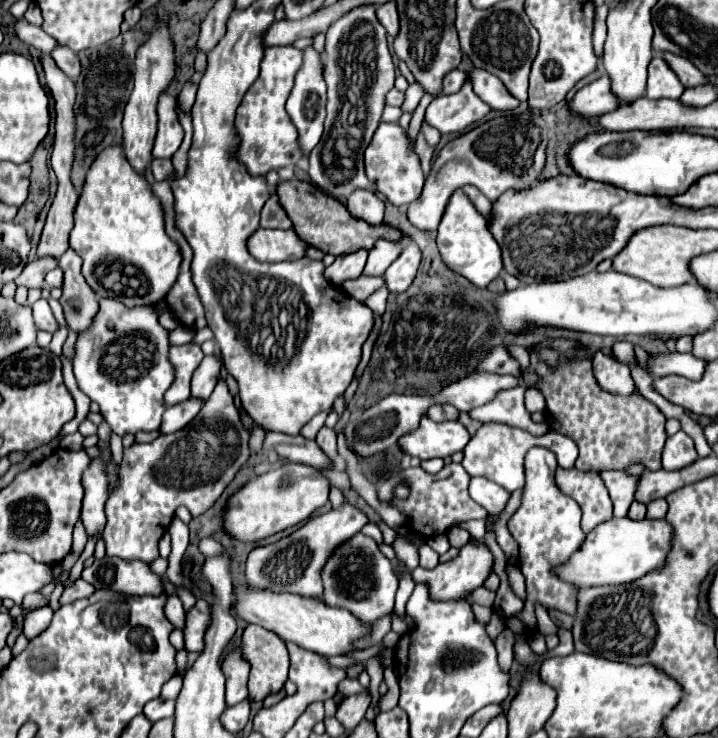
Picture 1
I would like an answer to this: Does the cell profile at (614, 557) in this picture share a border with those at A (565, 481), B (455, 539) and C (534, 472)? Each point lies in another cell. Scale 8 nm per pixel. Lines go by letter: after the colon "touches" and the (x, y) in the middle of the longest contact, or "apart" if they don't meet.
A: touches (599, 524)
B: apart
C: touches (566, 563)

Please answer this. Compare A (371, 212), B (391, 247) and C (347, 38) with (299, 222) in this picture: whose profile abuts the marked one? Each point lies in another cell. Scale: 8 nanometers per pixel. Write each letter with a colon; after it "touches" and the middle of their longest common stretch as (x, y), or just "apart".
A: touches (361, 219)
B: touches (383, 236)
C: touches (327, 193)

